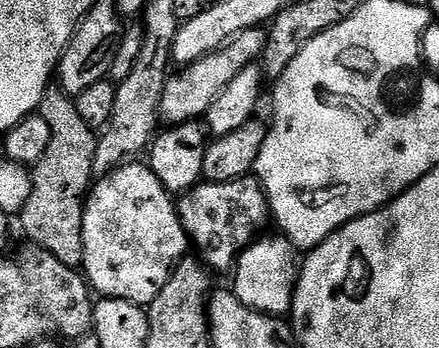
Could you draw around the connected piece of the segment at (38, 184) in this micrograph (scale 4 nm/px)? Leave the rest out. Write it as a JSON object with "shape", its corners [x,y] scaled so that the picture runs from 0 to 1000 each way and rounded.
{"shape":[[[134,256],[103,261],[87,310],[87,328],[109,362],[109,414],[96,451],[71,483],[73,540],[59,589],[41,609],[41,632],[55,649],[55,664],[75,687],[89,718],[114,727],[141,750],[141,761],[180,770],[191,753],[187,716],[187,624],[191,621],[191,578],[214,514],[210,454],[219,445],[221,379],[187,348],[171,293]]]}

